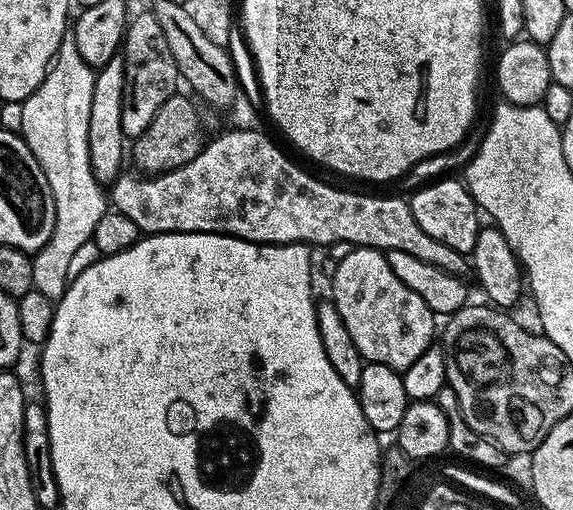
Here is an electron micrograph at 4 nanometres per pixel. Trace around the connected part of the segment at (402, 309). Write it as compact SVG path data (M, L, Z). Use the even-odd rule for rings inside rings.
M351 247L348 255L333 267L329 299L340 310L340 318L344 318L344 326L348 326L348 334L352 334L363 361L405 372L436 340L436 314L428 302L396 278L386 253L379 248Z

